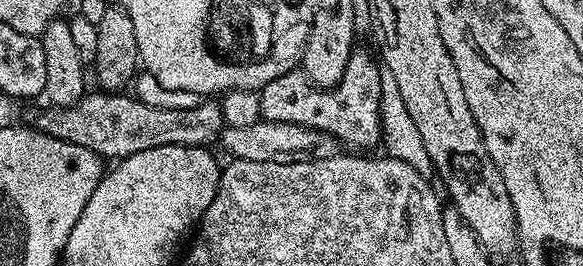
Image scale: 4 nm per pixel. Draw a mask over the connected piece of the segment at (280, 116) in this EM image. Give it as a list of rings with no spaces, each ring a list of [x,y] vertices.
[[[361,48],[354,49],[347,60],[347,68],[343,72],[343,80],[339,80],[337,86],[330,90],[321,90],[312,86],[309,78],[300,70],[295,69],[271,80],[259,91],[261,100],[261,118],[267,122],[286,122],[296,126],[306,126],[312,130],[322,130],[336,138],[342,147],[353,152],[369,152],[372,146],[382,145],[381,122],[380,122],[380,67],[378,61],[372,58],[367,51]]]

